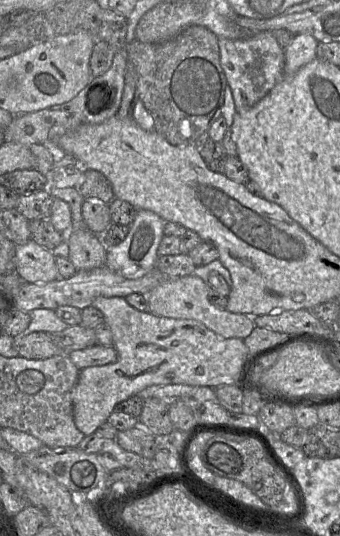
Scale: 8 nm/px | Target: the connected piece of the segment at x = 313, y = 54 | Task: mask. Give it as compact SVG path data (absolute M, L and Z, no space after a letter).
M296 34L284 48L284 75L293 75L300 68L317 58L319 42L309 34Z

